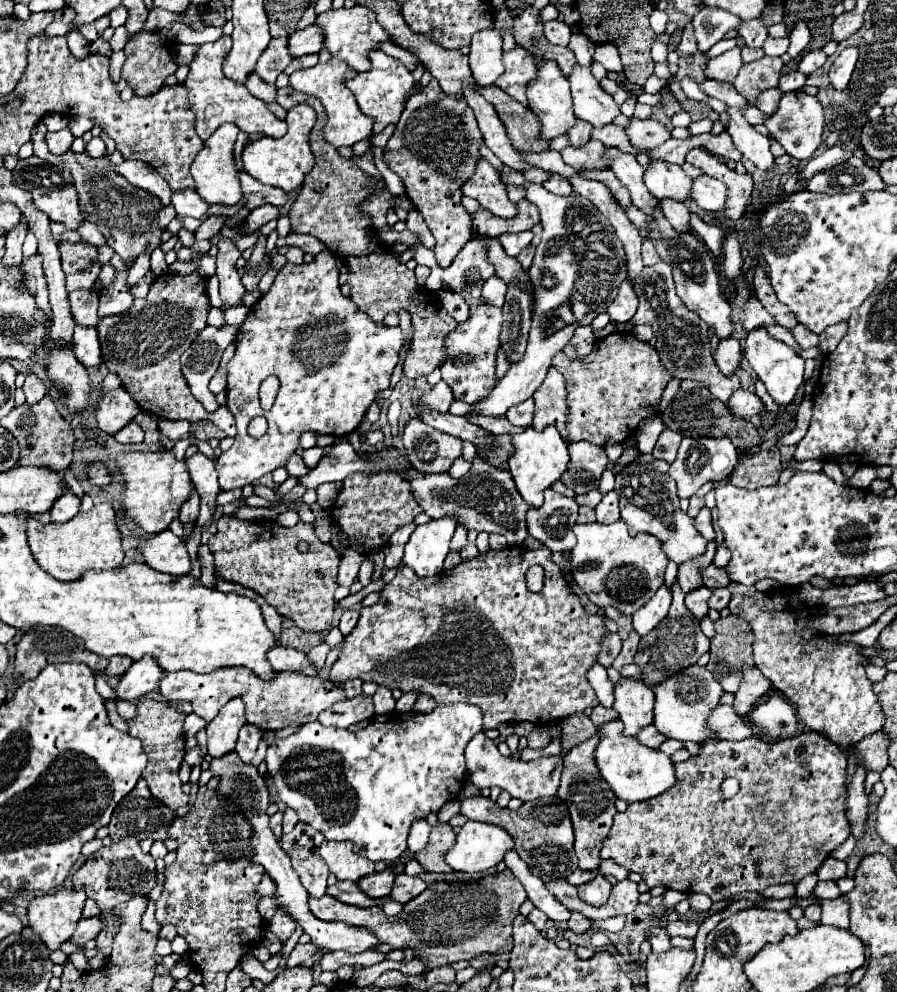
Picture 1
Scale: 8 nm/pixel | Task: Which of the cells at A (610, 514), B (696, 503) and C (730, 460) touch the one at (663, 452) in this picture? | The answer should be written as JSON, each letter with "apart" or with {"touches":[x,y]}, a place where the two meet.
{"A":"apart","B":"apart","C":{"touches":[676,451]}}

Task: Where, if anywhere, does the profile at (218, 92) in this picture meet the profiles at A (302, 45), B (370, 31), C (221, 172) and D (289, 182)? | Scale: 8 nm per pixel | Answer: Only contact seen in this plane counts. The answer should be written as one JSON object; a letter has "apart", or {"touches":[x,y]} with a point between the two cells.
{"A":"apart","B":"apart","C":{"touches":[221,126]},"D":{"touches":[282,135]}}

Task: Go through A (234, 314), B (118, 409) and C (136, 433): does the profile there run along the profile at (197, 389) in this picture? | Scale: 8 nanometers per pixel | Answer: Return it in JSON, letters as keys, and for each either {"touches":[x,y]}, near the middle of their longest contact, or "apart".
{"A":{"touches":[232,326]},"B":"apart","C":"apart"}

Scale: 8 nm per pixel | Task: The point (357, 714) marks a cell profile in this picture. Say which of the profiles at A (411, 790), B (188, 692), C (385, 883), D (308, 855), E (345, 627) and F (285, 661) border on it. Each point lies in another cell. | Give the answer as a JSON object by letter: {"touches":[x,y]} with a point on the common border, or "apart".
{"A":{"touches":[331,725]},"B":{"touches":[329,707]},"C":"apart","D":"apart","E":"apart","F":"apart"}

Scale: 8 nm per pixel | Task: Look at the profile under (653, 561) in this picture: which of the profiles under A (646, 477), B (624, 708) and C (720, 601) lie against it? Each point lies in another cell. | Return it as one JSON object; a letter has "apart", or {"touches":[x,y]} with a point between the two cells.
{"A":{"touches":[647,533]},"B":"apart","C":"apart"}

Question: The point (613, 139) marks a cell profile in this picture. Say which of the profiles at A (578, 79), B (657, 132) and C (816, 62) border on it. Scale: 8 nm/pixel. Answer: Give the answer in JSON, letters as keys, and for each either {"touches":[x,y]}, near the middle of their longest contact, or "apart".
{"A":{"touches":[602,126]},"B":{"touches":[629,140]},"C":"apart"}

